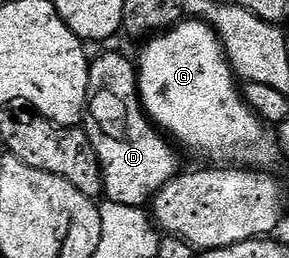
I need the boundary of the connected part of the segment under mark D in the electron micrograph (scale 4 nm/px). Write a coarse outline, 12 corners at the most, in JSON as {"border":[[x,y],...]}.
{"border":[[90,62],[83,130],[108,202],[144,208],[182,170],[134,64]]}

